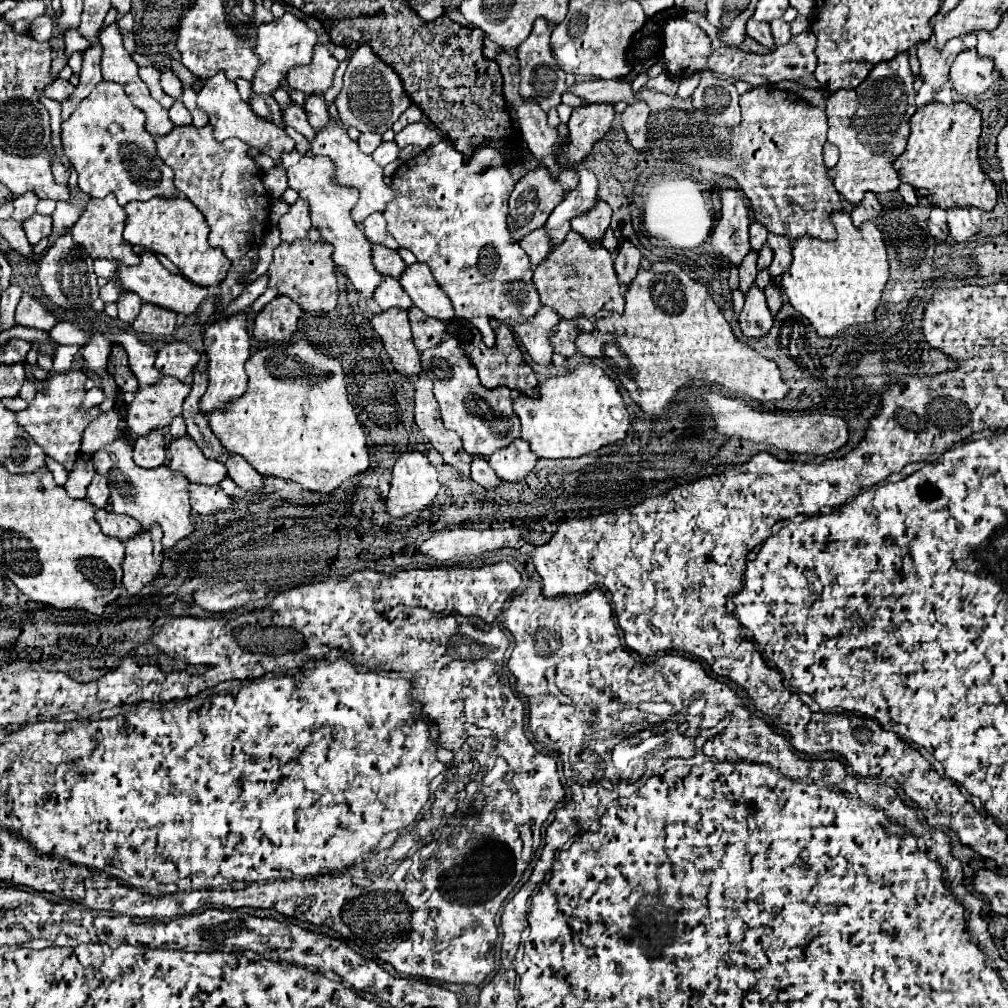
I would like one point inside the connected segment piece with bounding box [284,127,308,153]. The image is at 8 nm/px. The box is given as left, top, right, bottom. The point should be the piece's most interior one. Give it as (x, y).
(301, 142)

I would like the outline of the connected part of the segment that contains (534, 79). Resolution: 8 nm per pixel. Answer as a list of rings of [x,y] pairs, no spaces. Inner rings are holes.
[[[536,19],[532,33],[516,51],[518,59],[520,59],[520,95],[534,97],[544,111],[558,105],[560,95],[566,91],[566,83],[564,83],[566,73],[556,65],[556,59],[550,49],[550,33],[552,33],[550,23],[546,19]]]

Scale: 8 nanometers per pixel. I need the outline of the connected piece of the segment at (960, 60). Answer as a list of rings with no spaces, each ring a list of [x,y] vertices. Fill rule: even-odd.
[[[964,49],[950,67],[950,79],[960,95],[980,95],[994,83],[992,71],[994,61],[990,57],[980,57],[976,49]]]

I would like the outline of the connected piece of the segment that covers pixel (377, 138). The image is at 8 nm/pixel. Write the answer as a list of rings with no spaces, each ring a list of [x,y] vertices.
[[[362,133],[358,139],[358,147],[362,153],[372,153],[382,143],[382,135],[378,133]]]

